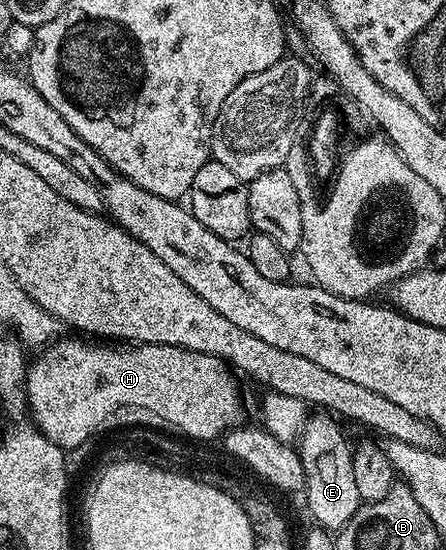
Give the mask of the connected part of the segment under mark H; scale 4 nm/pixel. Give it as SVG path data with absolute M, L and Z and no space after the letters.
M60 338L46 345L36 355L40 356L36 360L32 359L27 366L27 406L30 419L45 434L45 438L49 438L49 442L53 442L58 448L66 450L92 439L91 431L106 416L111 416L122 408L144 408L145 411L160 416L165 423L172 424L177 431L192 436L187 438L195 442L218 441L223 433L244 423L243 396L235 381L236 373L226 360L168 344L112 346L107 342L79 339L83 340Z

